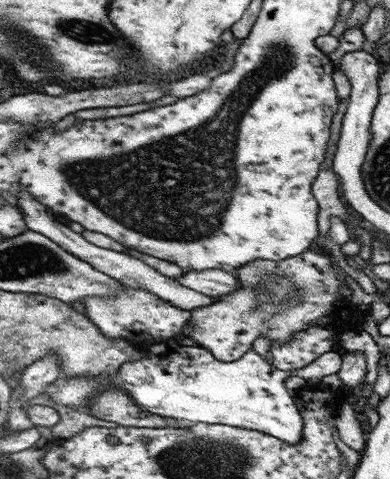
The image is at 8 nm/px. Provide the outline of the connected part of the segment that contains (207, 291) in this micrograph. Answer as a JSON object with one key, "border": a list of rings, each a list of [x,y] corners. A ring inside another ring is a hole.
{"border":[[[219,269],[207,270],[190,270],[182,272],[179,278],[175,280],[195,292],[200,292],[205,296],[221,296],[221,294],[231,294],[239,290],[242,285],[241,281],[232,274]]]}

